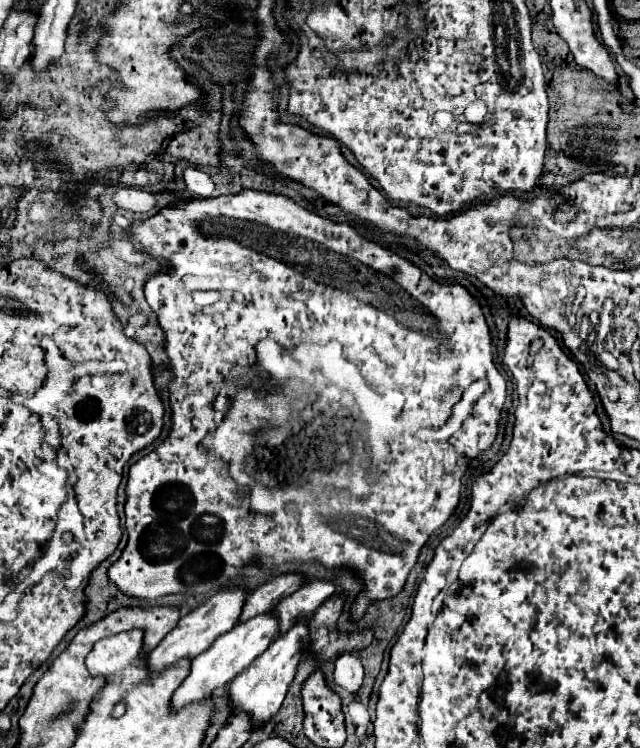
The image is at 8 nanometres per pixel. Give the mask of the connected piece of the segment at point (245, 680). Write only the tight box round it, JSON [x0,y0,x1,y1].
[228,620,308,728]

